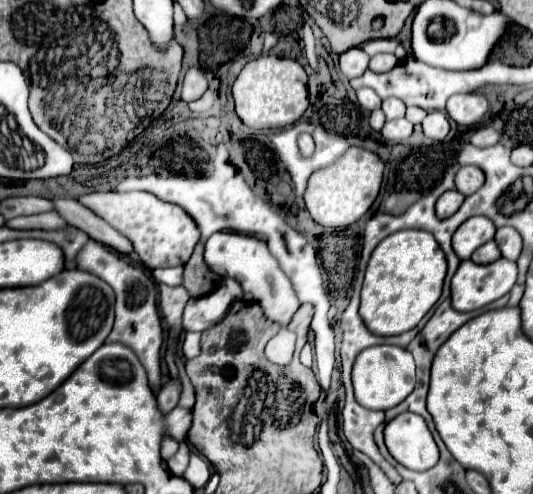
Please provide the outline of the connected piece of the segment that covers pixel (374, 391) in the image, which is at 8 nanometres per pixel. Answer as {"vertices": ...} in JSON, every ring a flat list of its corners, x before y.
{"vertices":[[400,346,366,348,356,358,356,364,352,368,352,382,356,400,360,404,364,404,368,410,388,410,392,406,398,406,414,390,416,384,414,358,406,348]]}

